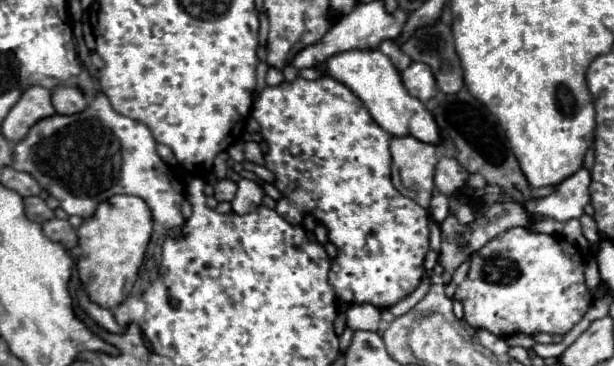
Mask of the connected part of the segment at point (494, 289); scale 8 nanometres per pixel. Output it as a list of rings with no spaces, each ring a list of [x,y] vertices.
[[[512,227],[488,241],[470,257],[468,275],[456,287],[456,299],[464,305],[464,321],[470,327],[486,329],[498,337],[508,337],[512,333],[564,335],[584,317],[594,301],[594,295],[584,283],[584,263],[580,251],[562,235],[544,235],[526,227]]]

